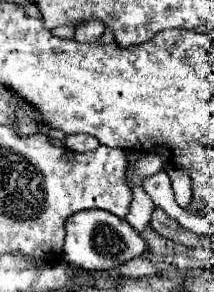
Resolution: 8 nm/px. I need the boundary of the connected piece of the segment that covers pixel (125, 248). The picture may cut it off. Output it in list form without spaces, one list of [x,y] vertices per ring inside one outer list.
[[[80,211],[66,221],[66,241],[64,241],[64,261],[86,271],[102,271],[126,263],[140,253],[144,253],[146,241],[120,217],[108,211]]]

